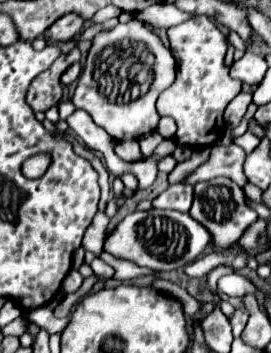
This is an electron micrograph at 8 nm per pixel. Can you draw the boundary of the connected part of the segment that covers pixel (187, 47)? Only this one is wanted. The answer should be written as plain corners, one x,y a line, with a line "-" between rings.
193,16
187,22
167,30
171,52
177,60
177,80
157,100
161,116
173,116
177,122
177,144
181,146
211,146
225,130
225,106
241,92
241,82
229,76
225,64
227,40
209,16

